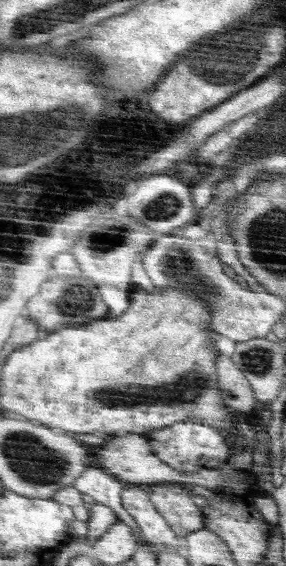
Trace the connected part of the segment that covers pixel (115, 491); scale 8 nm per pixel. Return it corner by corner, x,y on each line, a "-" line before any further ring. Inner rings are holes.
99,465
88,467
73,486
80,492
91,495
98,503
110,506
120,521
133,521
121,503
122,491
128,484
114,478
110,472

